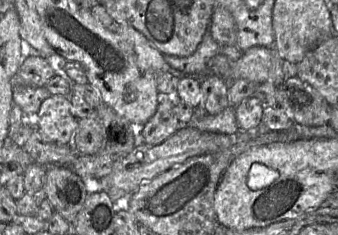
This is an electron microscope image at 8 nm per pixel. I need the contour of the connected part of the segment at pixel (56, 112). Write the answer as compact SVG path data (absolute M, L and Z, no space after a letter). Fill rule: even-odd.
M51 95L45 99L35 116L35 128L42 139L59 145L71 145L78 128L78 118L73 115L73 107L68 96Z

